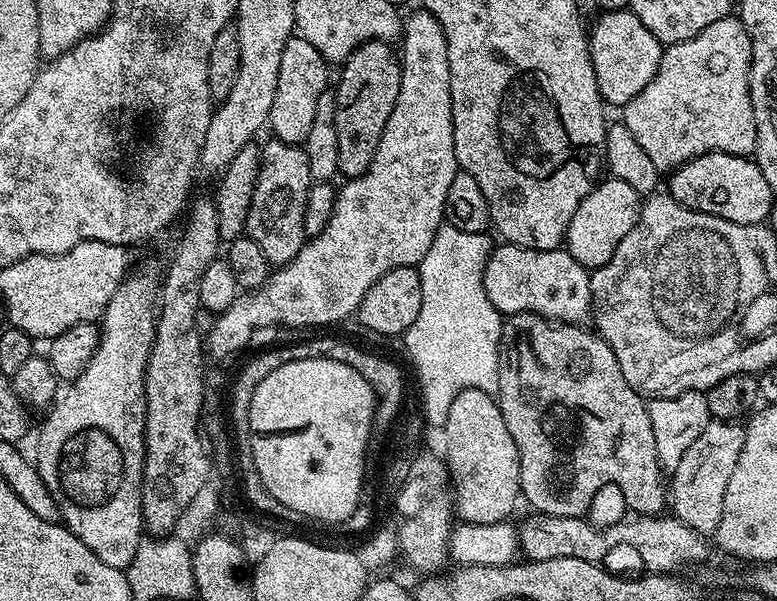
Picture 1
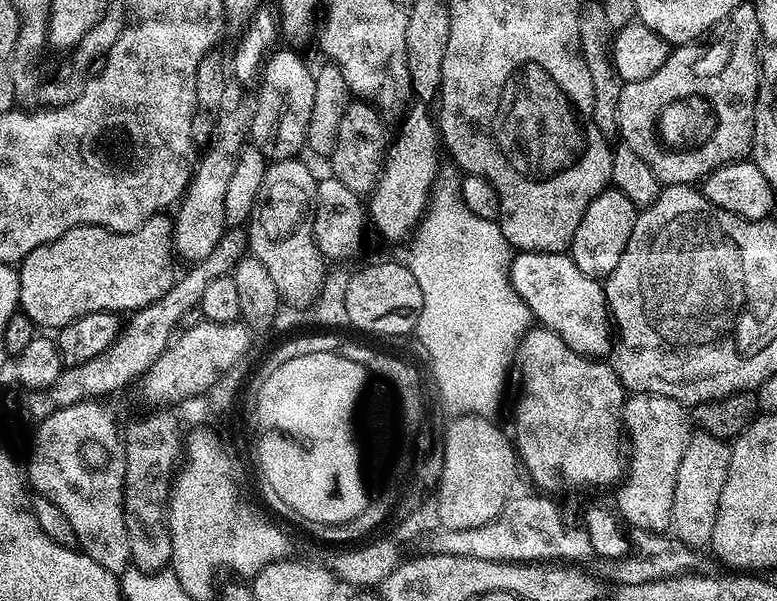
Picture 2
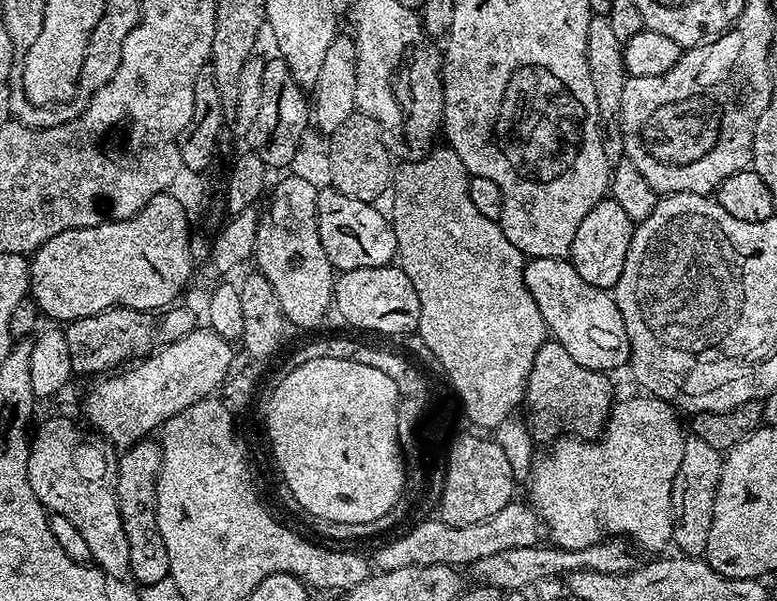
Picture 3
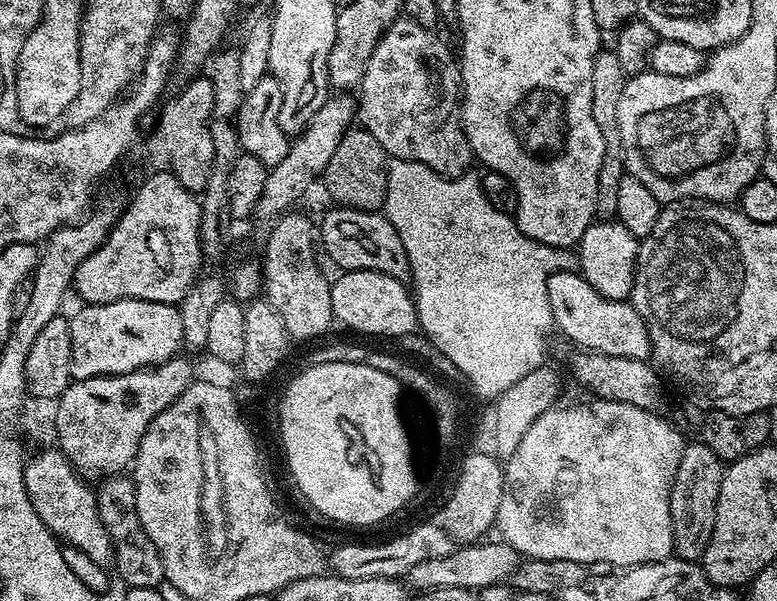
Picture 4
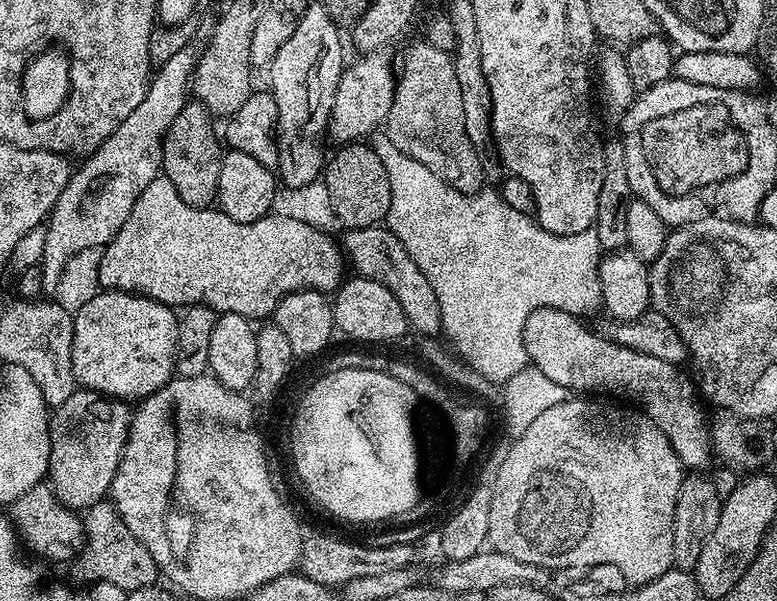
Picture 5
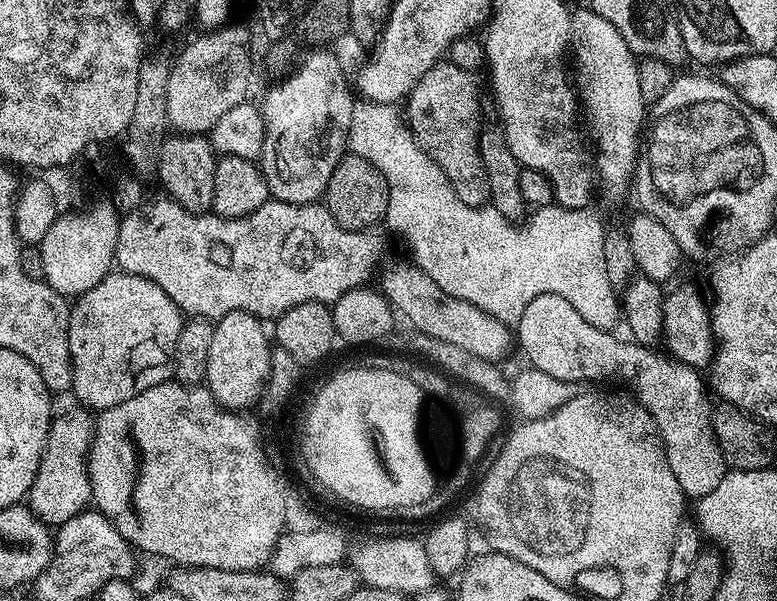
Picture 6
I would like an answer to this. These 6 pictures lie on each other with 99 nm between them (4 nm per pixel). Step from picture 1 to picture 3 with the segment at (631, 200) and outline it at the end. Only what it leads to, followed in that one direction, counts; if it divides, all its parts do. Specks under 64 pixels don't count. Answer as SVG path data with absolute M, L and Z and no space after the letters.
M610 198L602 199L582 223L578 225L578 234L574 234L570 259L574 270L582 274L583 280L590 282L590 286L598 286L605 290L615 289L618 278L622 278L622 266L626 266L626 250L630 250L634 225L626 215L626 210L618 206Z

